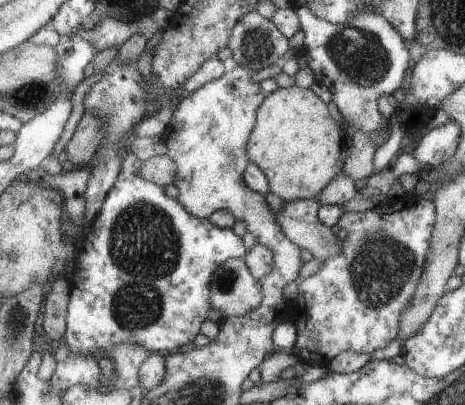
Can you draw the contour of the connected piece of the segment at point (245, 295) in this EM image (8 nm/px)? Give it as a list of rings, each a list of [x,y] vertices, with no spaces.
[[[231,258],[217,272],[211,287],[211,309],[219,311],[222,319],[246,316],[263,301],[259,280],[251,275],[244,258]]]

